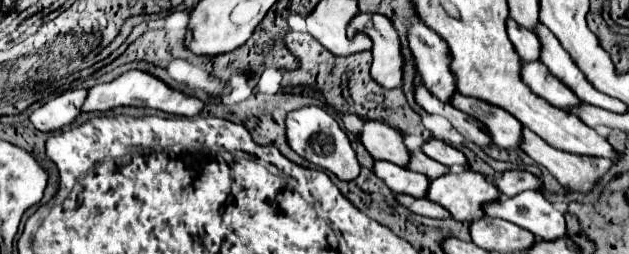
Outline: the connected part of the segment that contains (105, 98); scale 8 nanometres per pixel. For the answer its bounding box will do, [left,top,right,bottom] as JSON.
[81,70,205,118]

